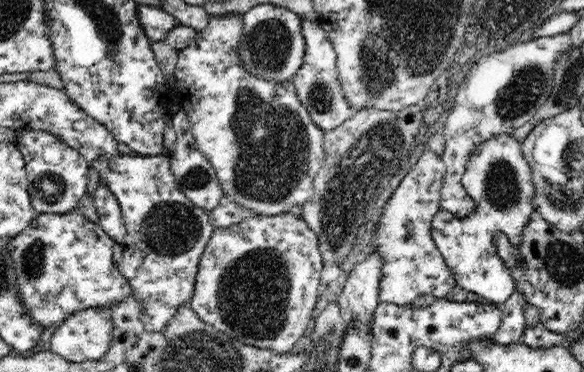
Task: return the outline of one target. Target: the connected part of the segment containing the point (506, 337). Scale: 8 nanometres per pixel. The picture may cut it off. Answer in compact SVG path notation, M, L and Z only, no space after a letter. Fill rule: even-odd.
M515 292L505 303L501 304L500 325L495 334L488 340L493 344L509 346L521 342L523 331L525 330L525 314L523 306L527 304L525 297L519 292Z

